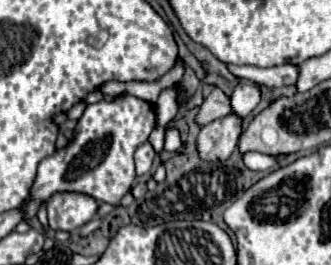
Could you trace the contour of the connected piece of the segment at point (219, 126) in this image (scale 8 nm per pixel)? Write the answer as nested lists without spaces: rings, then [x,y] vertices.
[[[228,114],[202,126],[196,140],[200,156],[206,160],[228,158],[238,144],[240,132],[242,132],[242,118],[236,114]]]

